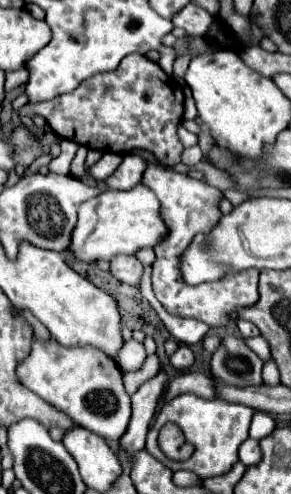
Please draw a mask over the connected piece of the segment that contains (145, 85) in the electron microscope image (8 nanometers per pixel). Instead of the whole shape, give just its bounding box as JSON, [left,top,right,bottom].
[18,53,184,165]

